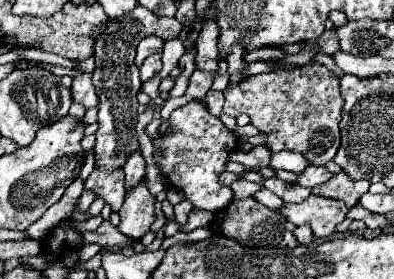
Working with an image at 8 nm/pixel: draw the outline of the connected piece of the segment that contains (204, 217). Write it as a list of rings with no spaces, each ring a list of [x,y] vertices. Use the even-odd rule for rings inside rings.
[[[191,210],[189,212],[189,220],[187,220],[187,226],[183,226],[181,228],[181,232],[191,232],[191,230],[195,230],[195,228],[201,228],[201,226],[209,226],[211,222],[213,222],[213,218],[215,218],[215,214],[213,212],[205,212],[205,210]]]

